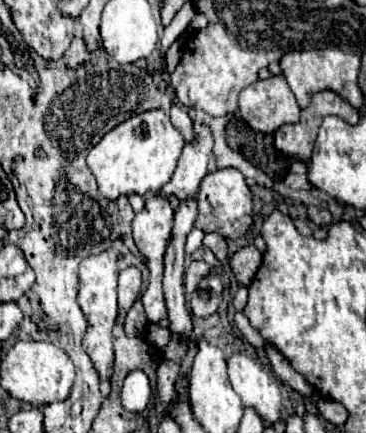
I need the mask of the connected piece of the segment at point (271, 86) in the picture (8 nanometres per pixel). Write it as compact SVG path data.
M284 76L256 80L240 92L240 116L254 132L276 132L284 124L300 120L298 102Z

